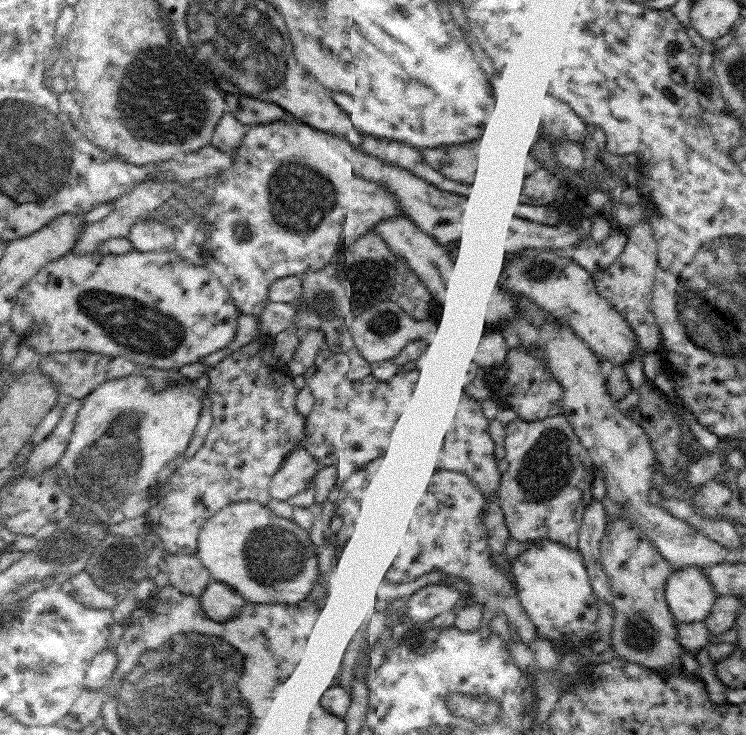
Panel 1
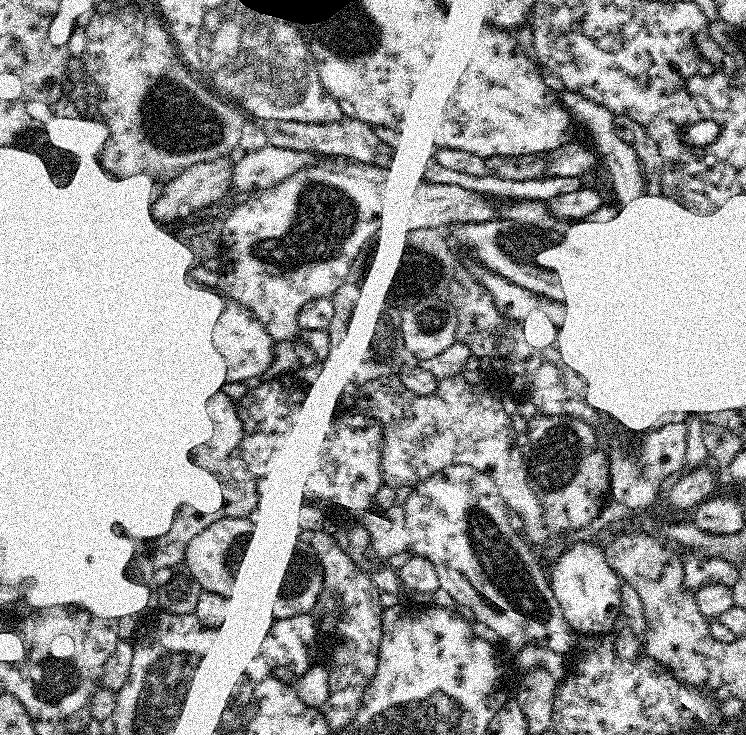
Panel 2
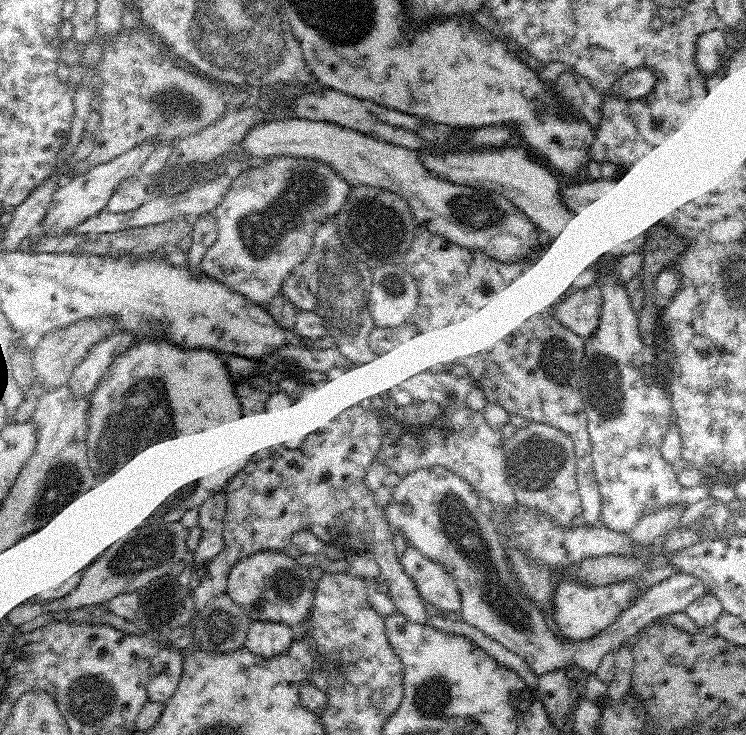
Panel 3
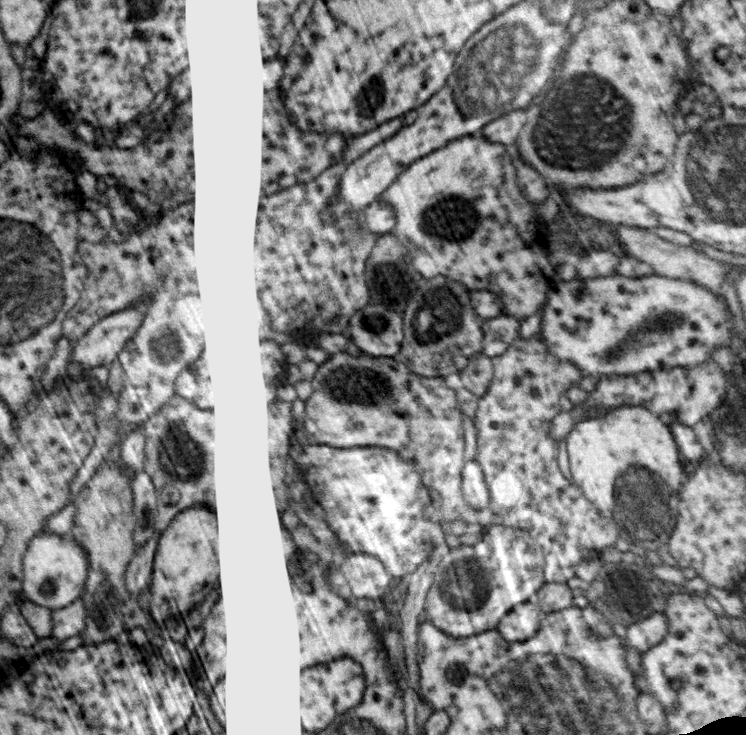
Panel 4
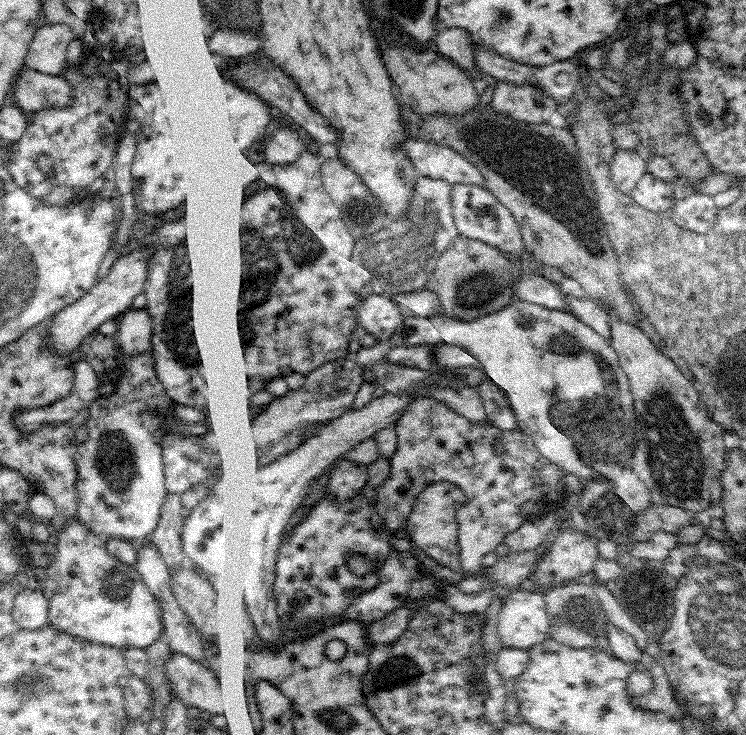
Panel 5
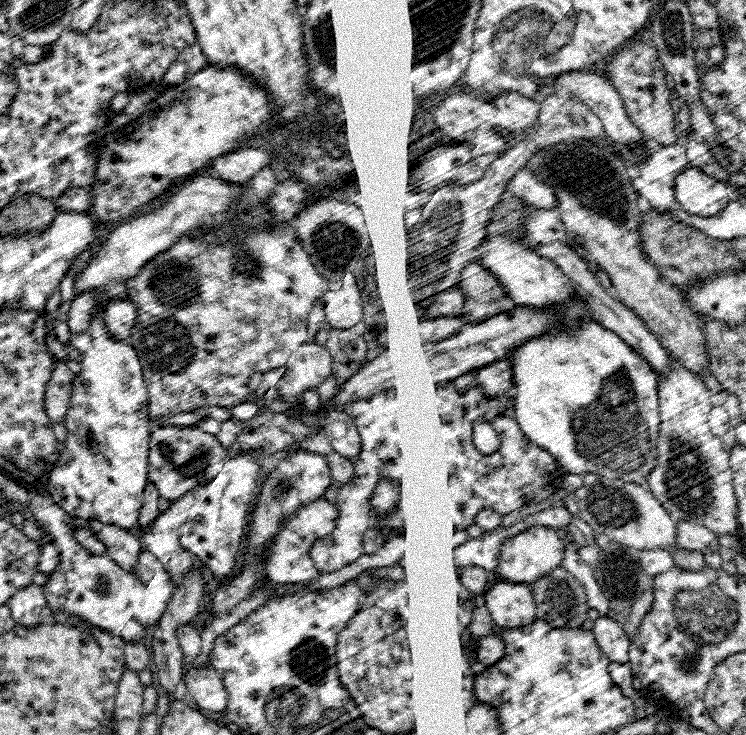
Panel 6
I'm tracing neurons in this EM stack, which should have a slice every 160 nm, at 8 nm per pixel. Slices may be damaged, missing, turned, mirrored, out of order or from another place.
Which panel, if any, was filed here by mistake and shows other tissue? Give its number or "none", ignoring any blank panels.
none

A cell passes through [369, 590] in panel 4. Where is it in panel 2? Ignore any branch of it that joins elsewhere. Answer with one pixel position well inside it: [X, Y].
[417, 574]

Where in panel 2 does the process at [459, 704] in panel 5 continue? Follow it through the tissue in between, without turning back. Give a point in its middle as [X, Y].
[354, 652]

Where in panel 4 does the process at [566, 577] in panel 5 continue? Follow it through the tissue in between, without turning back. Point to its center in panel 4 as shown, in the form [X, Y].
[473, 589]

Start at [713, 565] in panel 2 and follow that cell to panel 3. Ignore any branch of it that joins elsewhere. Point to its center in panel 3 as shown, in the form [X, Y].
[437, 512]

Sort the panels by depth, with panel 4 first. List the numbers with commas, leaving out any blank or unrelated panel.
4, 1, 2, 3, 6, 5

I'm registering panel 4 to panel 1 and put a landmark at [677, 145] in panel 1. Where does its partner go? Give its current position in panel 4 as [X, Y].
[59, 127]

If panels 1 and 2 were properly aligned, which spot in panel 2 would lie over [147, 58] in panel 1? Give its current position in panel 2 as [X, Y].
[165, 81]

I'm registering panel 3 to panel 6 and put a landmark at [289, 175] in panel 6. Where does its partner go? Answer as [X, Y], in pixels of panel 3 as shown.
[416, 146]

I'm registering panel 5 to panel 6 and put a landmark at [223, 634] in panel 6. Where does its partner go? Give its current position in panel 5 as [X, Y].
[255, 653]

